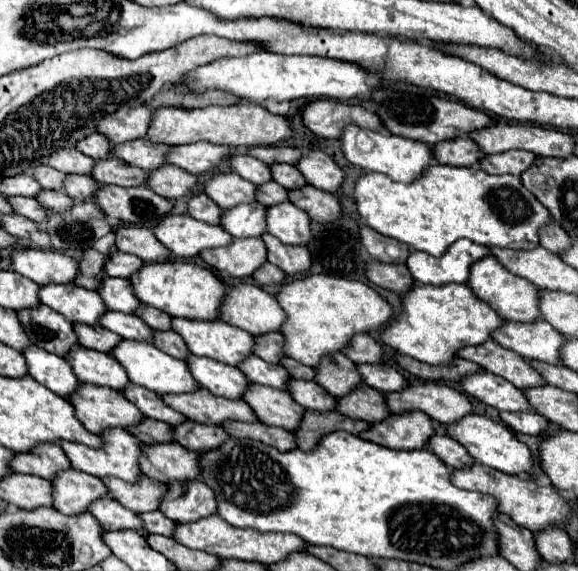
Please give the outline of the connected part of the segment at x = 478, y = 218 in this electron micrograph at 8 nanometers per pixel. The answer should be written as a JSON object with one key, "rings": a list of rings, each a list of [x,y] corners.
{"rings":[[[433,163],[433,165],[429,165],[429,169],[425,169],[423,175],[421,175],[419,179],[415,179],[413,183],[395,183],[395,181],[391,181],[389,177],[385,177],[383,173],[365,173],[365,175],[361,175],[361,177],[355,181],[353,199],[355,199],[355,205],[357,205],[357,213],[365,219],[365,223],[367,223],[371,229],[375,229],[377,233],[381,233],[381,235],[385,235],[385,237],[397,239],[397,241],[409,245],[409,247],[415,249],[415,251],[425,251],[425,253],[429,253],[429,255],[441,255],[441,253],[445,253],[445,249],[447,249],[453,241],[457,241],[457,239],[461,239],[461,237],[465,237],[465,239],[469,239],[469,241],[473,241],[473,243],[479,243],[479,245],[495,245],[495,247],[509,247],[509,249],[535,249],[535,247],[539,247],[537,231],[551,221],[549,211],[533,197],[533,193],[529,193],[529,191],[521,185],[521,179],[519,179],[519,177],[515,177],[515,175],[489,175],[489,173],[485,173],[485,171],[479,169],[479,167],[449,167],[449,165]]]}

